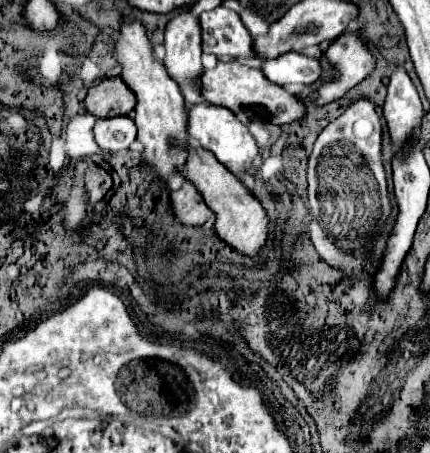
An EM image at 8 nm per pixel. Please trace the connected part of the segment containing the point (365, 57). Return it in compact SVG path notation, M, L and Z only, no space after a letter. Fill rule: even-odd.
M342 34L326 52L340 78L336 82L324 84L316 94L312 94L318 106L344 98L346 92L364 80L374 70L374 58L364 46L364 40L356 34Z

